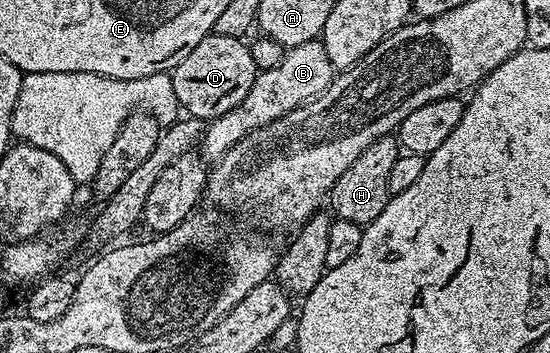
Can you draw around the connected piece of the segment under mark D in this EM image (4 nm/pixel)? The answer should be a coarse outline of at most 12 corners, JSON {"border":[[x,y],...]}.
{"border":[[206,36],[170,71],[188,117],[241,106],[257,69],[240,38]]}

